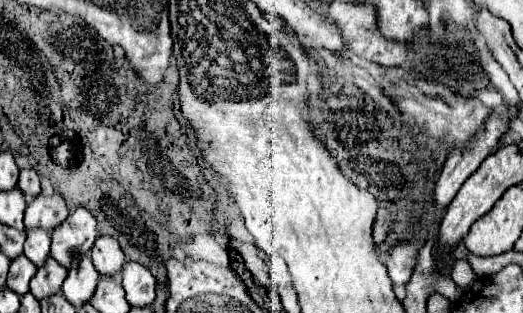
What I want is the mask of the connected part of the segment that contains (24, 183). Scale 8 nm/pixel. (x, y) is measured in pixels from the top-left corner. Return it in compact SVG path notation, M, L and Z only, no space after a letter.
M22 168L20 170L20 178L18 178L18 188L26 194L28 200L32 200L34 196L38 196L40 192L40 176L34 168Z

